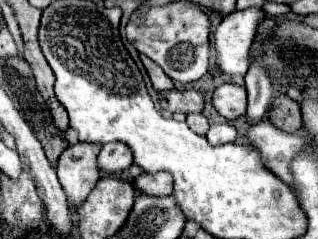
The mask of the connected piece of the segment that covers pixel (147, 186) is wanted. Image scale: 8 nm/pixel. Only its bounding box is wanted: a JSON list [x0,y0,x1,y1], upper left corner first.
[134,172,172,196]

